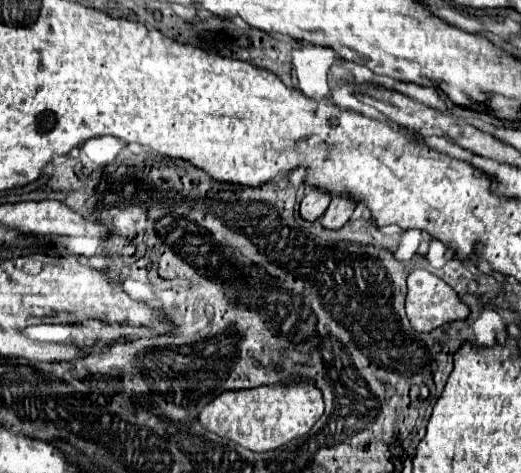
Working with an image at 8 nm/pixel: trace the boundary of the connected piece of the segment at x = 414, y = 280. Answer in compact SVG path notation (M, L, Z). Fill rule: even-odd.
M414 270L408 276L408 296L406 296L406 314L416 332L430 332L454 320L464 320L468 316L468 306L458 298L456 290L448 286L442 278L430 274L428 270Z

